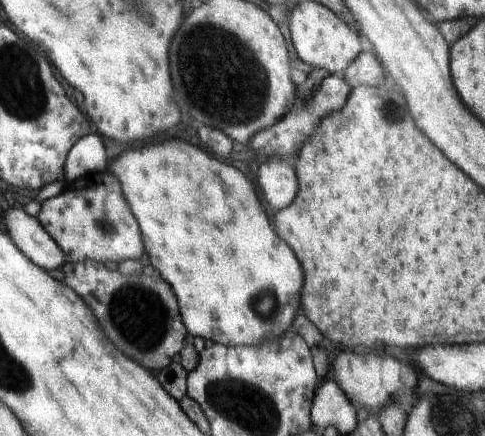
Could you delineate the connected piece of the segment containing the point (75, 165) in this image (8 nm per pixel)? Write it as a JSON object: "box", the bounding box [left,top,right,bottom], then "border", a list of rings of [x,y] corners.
{"box":[67,135,107,183],"border":[[[97,135],[84,137],[71,149],[67,163],[67,183],[81,179],[83,173],[89,171],[105,171],[107,169],[107,155],[103,143]]]}

